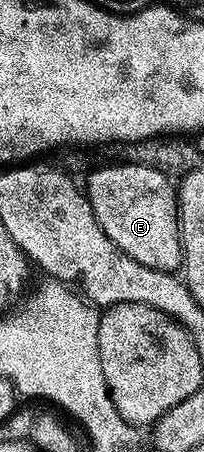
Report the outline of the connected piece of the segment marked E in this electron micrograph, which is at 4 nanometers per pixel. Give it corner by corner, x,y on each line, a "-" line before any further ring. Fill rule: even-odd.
106,163
87,179
86,185
84,181
84,192
100,227
104,227
108,239
112,239
120,251
132,255
132,259
136,259
136,263
144,263
144,267
178,271
184,265
182,227
178,224
178,194
175,186
170,186
170,181
167,174
147,165

